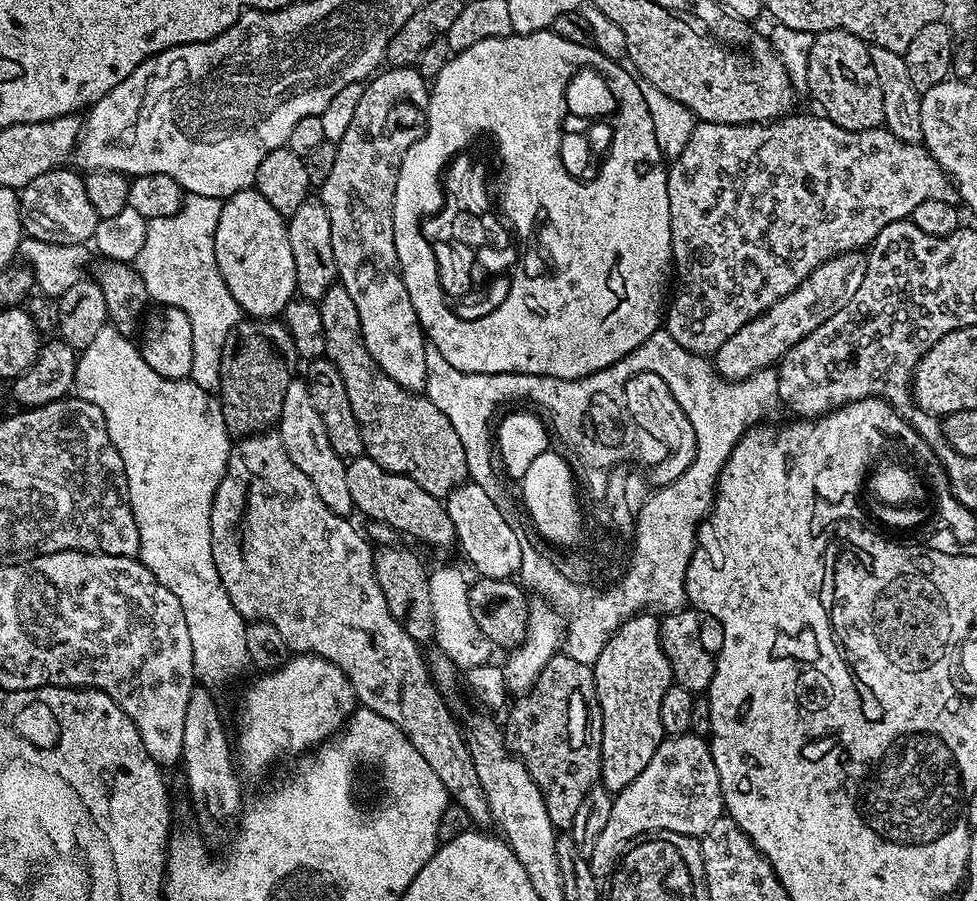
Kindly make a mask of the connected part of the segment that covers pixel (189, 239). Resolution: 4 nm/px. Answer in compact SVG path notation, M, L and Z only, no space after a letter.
M189 195L174 214L148 221L146 242L134 261L149 297L157 305L178 307L190 320L193 330L190 379L213 394L220 391L220 359L222 346L226 346L226 334L230 334L242 318L238 302L234 302L234 294L230 294L214 254L214 234L221 214L222 201L218 198Z

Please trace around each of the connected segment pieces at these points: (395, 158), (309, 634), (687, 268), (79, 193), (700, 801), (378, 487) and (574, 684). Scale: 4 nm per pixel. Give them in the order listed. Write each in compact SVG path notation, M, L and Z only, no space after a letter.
M389 67L387 71L381 71L379 74L373 75L364 84L362 102L358 102L358 110L354 110L354 118L350 121L346 134L342 134L342 138L336 145L337 157L334 161L334 166L331 167L330 176L326 179L325 184L318 188L318 198L326 206L326 214L330 214L330 242L334 242L336 275L339 283L346 286L346 291L350 293L350 299L353 300L354 307L358 309L358 322L362 326L362 338L364 339L366 350L370 350L370 358L374 358L374 362L378 362L378 366L382 371L390 378L394 378L394 382L398 382L398 386L402 386L408 392L420 394L424 392L426 378L428 377L426 374L426 337L424 335L424 328L418 322L418 314L414 310L414 302L410 298L410 294L406 294L406 286L400 277L398 250L394 250L394 186L398 186L398 170L402 166L402 158L406 158L406 150L410 150L410 146L414 142L418 142L418 138L424 132L424 127L428 125L428 94L430 84L427 79L424 81L416 73L417 69L415 67Z
M275 431L257 432L255 436L237 439L233 443L232 453L228 456L228 469L224 471L222 482L218 482L218 490L214 494L214 502L210 510L210 546L214 566L218 570L218 578L226 590L226 594L230 594L230 602L234 602L234 610L238 610L238 614L242 614L245 621L265 620L270 622L270 626L274 626L274 630L282 633L282 642L286 642L286 646L293 653L317 656L338 666L338 670L342 670L342 674L346 674L352 691L356 693L357 701L363 707L374 710L374 714L382 714L382 718L390 718L390 722L394 722L407 734L414 750L418 750L418 754L422 754L422 758L426 758L426 762L430 762L430 770L434 770L434 774L438 774L438 779L442 781L442 786L446 786L451 803L455 807L457 804L476 823L473 825L491 825L492 811L486 802L482 782L478 782L478 770L474 770L474 762L470 758L470 750L462 735L462 728L460 732L451 710L448 709L447 702L440 697L441 689L434 683L429 665L426 660L424 664L423 656L416 649L419 648L417 641L412 640L410 634L406 634L403 626L390 614L390 606L386 606L386 597L382 595L382 590L378 586L374 574L373 545L366 539L363 531L356 532L352 522L347 516L334 514L334 510L330 510L330 506L326 506L326 502L322 502L322 498L318 498L310 478L306 478L306 474L302 474L302 470L298 470L298 466L294 466L294 462L290 462L290 454L286 454L286 446L282 446L282 438Z
M789 114L779 120L769 120L767 124L697 123L696 129L690 134L690 142L686 142L686 150L675 156L668 168L670 234L676 293L673 296L671 293L670 303L666 308L666 331L674 338L674 342L678 342L678 346L690 350L696 356L707 357L709 354L715 354L732 334L737 334L742 326L758 318L783 296L793 292L820 264L845 252L867 249L882 230L882 226L890 226L890 222L909 219L914 208L927 199L941 199L942 202L953 205L957 203L955 184L929 154L928 149L919 143L905 144L883 126L851 132L838 126L823 114L796 115Z
M68 166L46 170L46 174L38 174L34 182L19 189L18 195L20 226L25 237L64 245L83 245L95 237L98 217L94 206L90 206L84 176L79 171Z
M691 734L667 737L658 750L654 750L654 758L650 758L646 770L642 770L626 790L615 793L610 819L602 834L598 834L598 842L594 842L594 854L588 857L588 864L596 877L611 877L618 853L629 842L662 830L699 838L722 815L725 815L722 786L709 741Z
M368 456L347 461L347 465L346 483L350 489L353 509L357 513L369 516L369 521L390 526L393 533L405 532L410 539L420 544L429 544L432 548L448 548L456 544L454 522L450 522L450 514L441 497L426 494L418 482L408 476L386 471Z
M557 654L546 662L542 674L530 691L523 693L512 709L508 721L503 721L504 743L512 754L526 766L530 778L538 786L546 802L546 814L557 830L571 829L574 813L586 798L589 790L597 787L600 778L600 755L602 754L602 710L596 693L596 673L593 665L574 662L574 658Z

